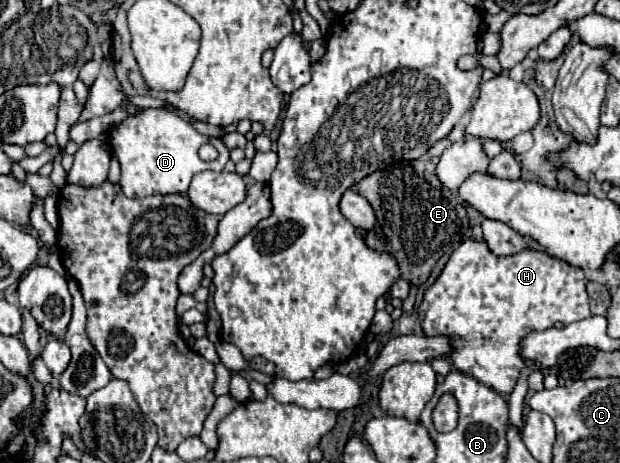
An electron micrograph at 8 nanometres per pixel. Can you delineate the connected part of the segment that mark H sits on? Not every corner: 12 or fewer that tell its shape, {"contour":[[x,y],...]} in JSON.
{"contour":[[467,239],[419,307],[509,395],[529,331],[591,315],[583,269]]}

